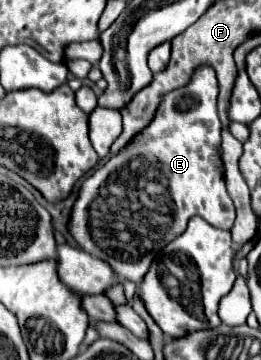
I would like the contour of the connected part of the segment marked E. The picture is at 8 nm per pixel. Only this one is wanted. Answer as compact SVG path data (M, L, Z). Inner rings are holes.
M198 67L186 87L166 93L156 111L156 117L144 131L140 131L118 155L110 157L82 183L78 199L72 207L68 231L84 251L102 261L108 261L108 265L112 265L112 271L122 281L140 283L156 253L160 253L164 245L184 233L188 219L194 215L202 217L212 227L224 231L232 229L234 203L226 191L222 165L216 157L216 147L222 141L222 127L216 113L216 97L218 83L214 69Z

